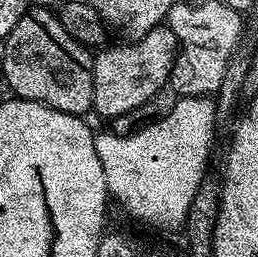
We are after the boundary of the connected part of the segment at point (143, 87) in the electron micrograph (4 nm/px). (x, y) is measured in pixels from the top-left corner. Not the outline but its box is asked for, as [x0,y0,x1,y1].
[93,24,179,120]

